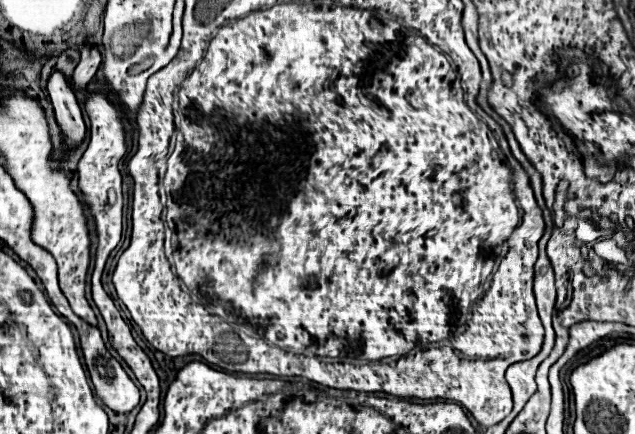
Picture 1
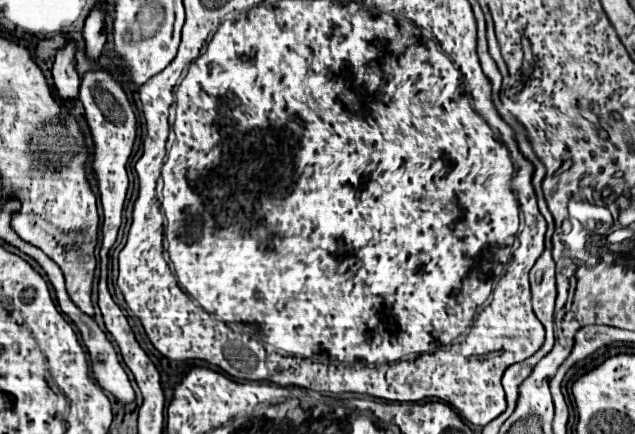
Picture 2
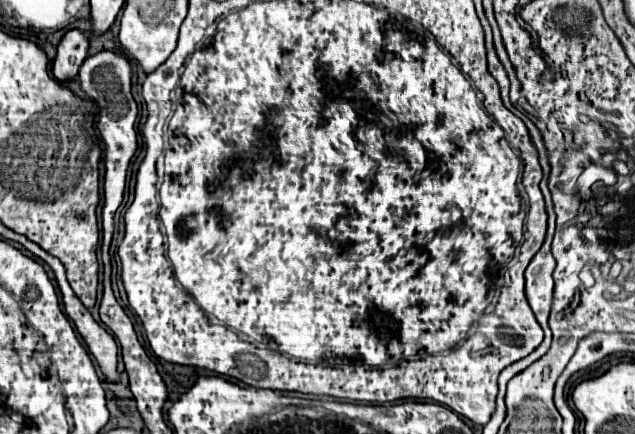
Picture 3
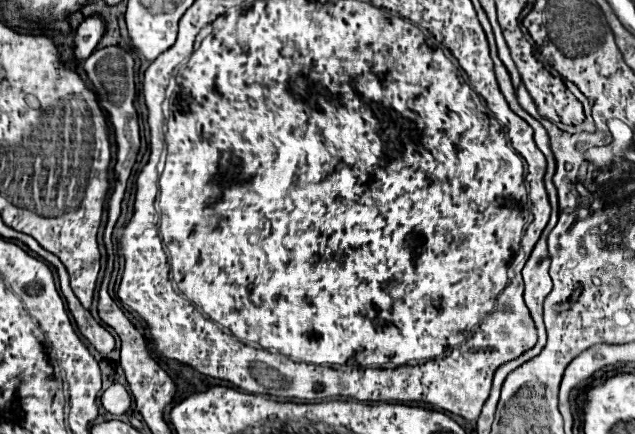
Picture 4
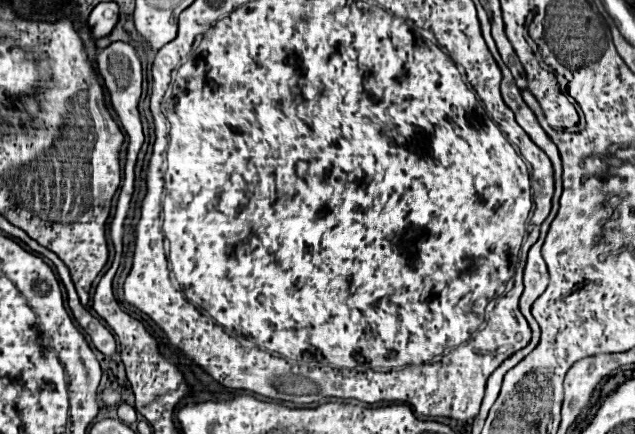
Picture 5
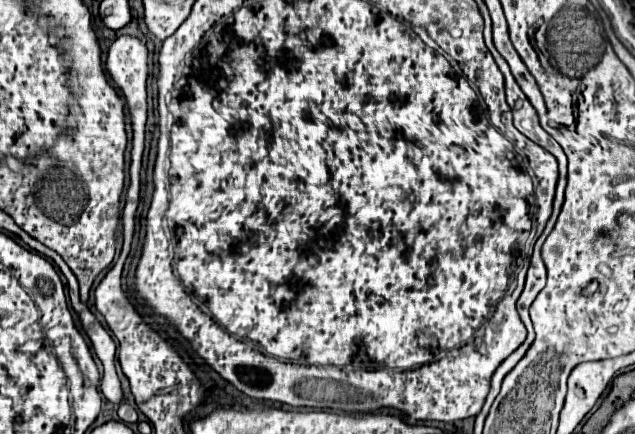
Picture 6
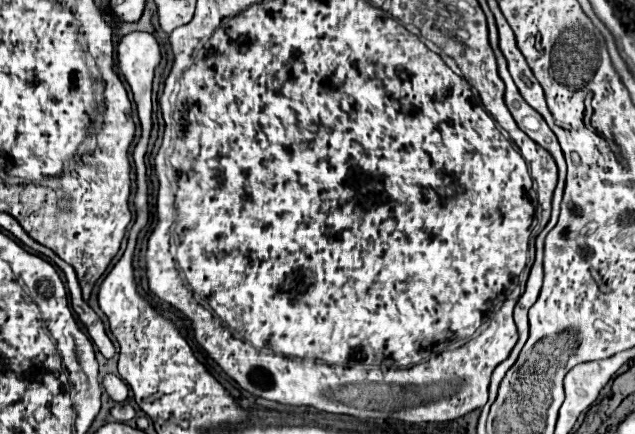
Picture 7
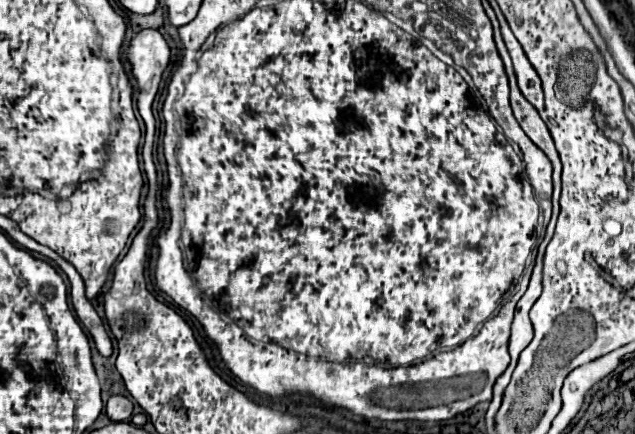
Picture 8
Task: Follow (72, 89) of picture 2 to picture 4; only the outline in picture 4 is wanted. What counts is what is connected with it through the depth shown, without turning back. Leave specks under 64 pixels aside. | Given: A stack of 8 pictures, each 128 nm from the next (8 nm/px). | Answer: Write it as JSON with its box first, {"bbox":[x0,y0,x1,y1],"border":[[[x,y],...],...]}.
{"bbox":[72,16,104,60],"border":[[[98,16],[86,18],[74,32],[74,48],[72,48],[72,60],[84,60],[88,58],[98,40],[104,34],[104,22]]]}

